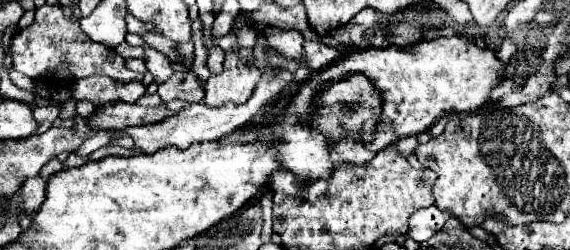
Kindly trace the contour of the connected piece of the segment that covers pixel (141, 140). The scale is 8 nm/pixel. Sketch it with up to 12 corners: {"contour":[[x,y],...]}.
{"contour":[[263,75],[243,105],[193,103],[161,123],[115,131],[137,151],[217,141],[249,119],[293,75]]}

